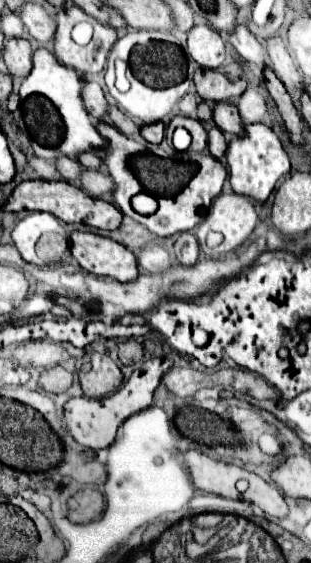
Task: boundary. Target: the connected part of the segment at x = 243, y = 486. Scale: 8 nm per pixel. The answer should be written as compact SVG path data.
M195 449L181 453L181 461L183 461L185 467L189 469L189 475L191 475L191 479L193 479L193 485L195 485L197 489L205 491L205 493L215 493L215 495L221 495L221 497L247 501L247 503L259 507L263 513L269 513L269 515L279 513L281 505L287 505L275 487L271 487L271 485L269 485L267 481L263 481L259 475L255 475L255 473L243 469L243 467L229 465L229 463L225 463L225 461L213 459L213 457L205 455L205 453L199 453L199 451L195 451Z

